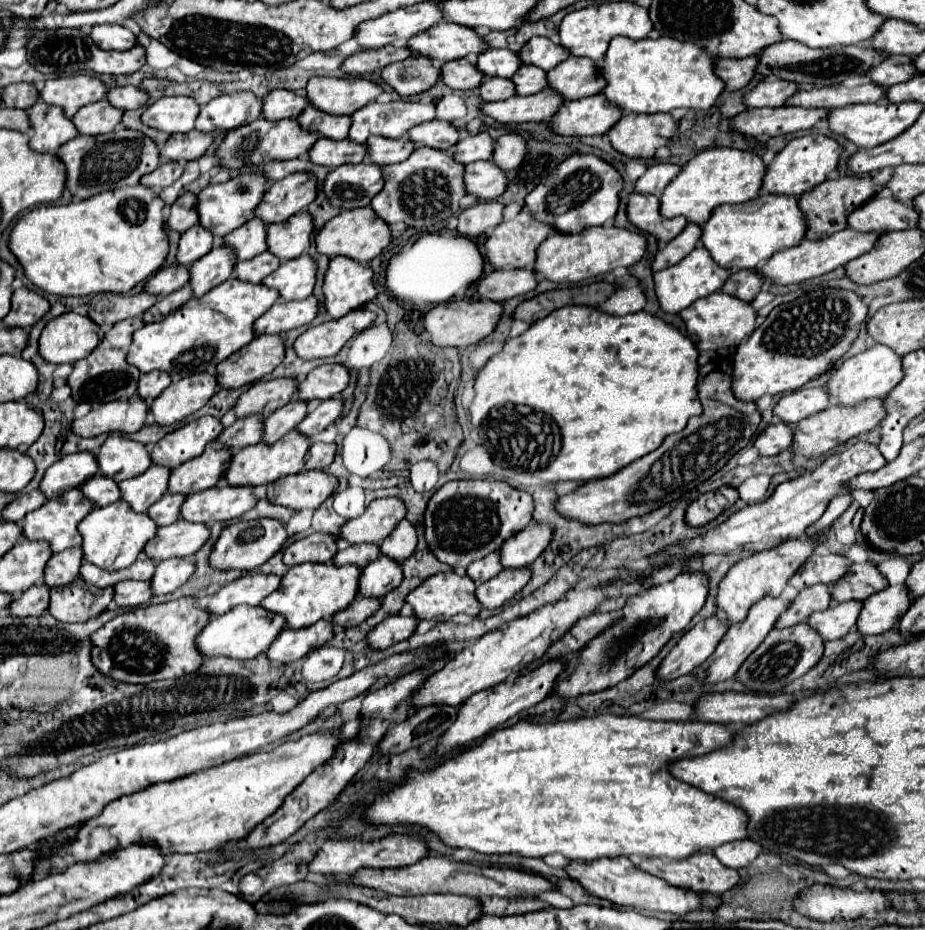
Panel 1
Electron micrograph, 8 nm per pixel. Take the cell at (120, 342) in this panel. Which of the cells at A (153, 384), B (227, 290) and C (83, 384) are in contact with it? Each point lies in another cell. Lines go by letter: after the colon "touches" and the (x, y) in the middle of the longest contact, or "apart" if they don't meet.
A: apart
B: touches (132, 335)
C: touches (114, 347)

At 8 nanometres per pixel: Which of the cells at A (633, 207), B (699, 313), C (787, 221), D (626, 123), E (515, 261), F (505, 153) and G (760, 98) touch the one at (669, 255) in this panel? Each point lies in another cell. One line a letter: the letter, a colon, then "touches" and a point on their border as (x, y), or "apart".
A: touches (676, 235)
B: apart
C: touches (699, 235)
D: apart
E: apart
F: apart
G: apart

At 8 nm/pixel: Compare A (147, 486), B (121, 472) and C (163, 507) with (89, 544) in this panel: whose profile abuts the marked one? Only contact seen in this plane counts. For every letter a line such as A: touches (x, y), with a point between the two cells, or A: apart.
A: touches (130, 507)
B: apart
C: touches (151, 519)

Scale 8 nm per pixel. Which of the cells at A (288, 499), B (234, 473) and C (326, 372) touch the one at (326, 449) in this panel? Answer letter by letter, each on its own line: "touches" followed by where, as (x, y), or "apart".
A: touches (314, 469)
B: touches (306, 456)
C: apart

